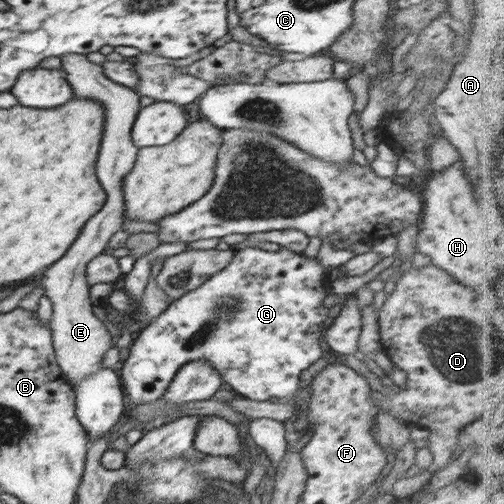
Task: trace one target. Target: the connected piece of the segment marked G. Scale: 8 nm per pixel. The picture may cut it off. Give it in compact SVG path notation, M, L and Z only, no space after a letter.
M250 247L236 250L232 262L224 270L213 274L208 280L204 280L199 287L183 294L175 301L173 300L167 309L154 318L150 325L140 332L140 336L131 343L130 355L117 367L121 386L126 391L126 403L132 403L133 407L133 405L150 404L162 399L164 391L168 389L173 378L176 377L178 370L184 364L190 362L208 362L208 364L212 364L214 370L218 370L218 374L223 378L223 382L230 384L233 392L241 397L258 401L268 401L269 398L277 398L281 401L288 400L300 388L300 375L302 371L310 368L310 366L322 358L320 341L324 338L324 321L330 320L335 311L324 307L322 301L328 295L328 290L325 287L330 284L333 276L333 272L324 271L322 266L318 265L316 258L305 257L302 253L292 252L291 249L282 248L280 251L266 251L258 247Z

